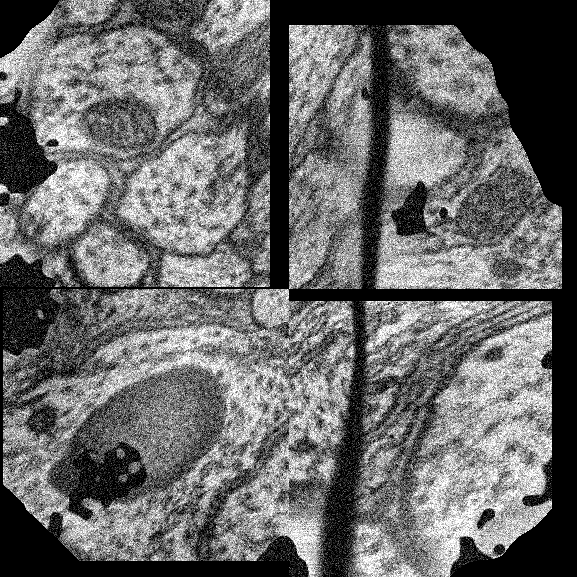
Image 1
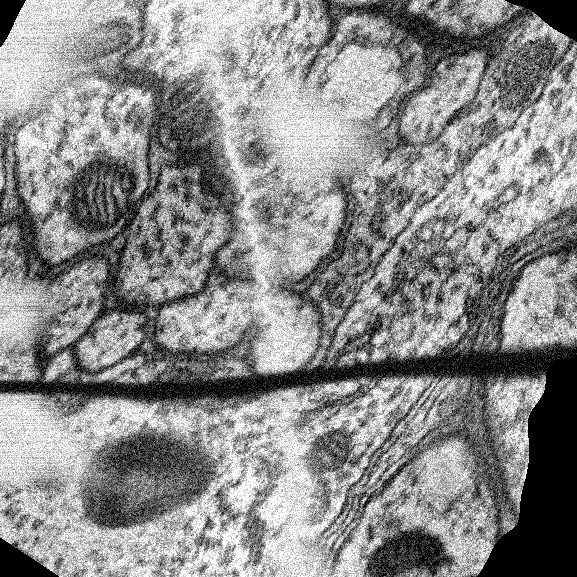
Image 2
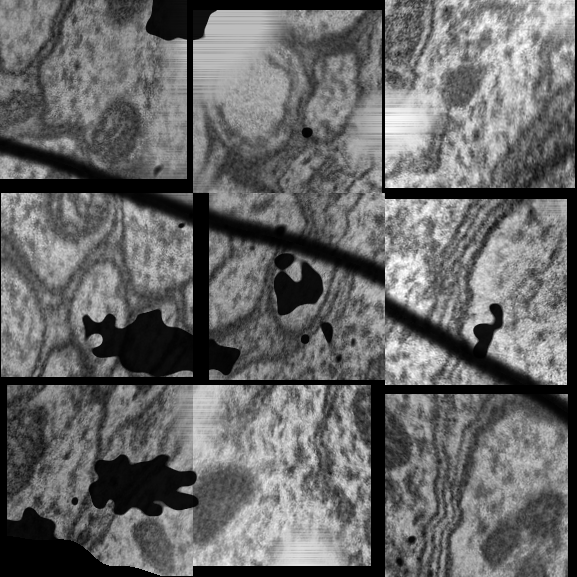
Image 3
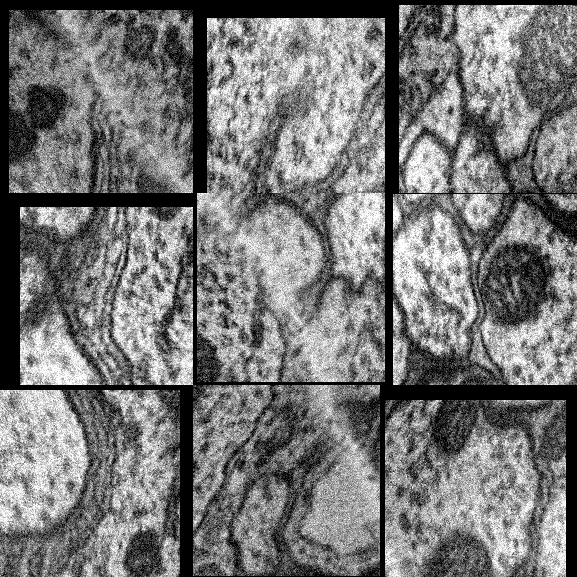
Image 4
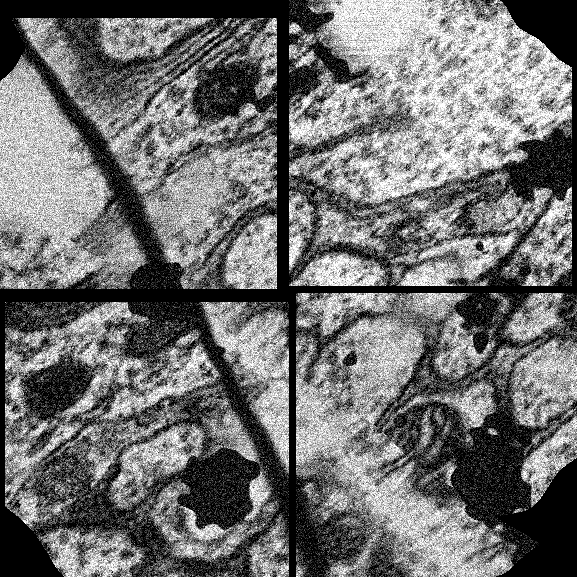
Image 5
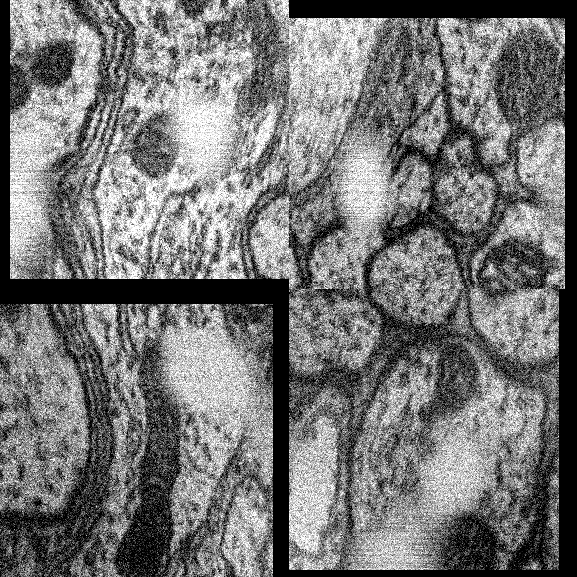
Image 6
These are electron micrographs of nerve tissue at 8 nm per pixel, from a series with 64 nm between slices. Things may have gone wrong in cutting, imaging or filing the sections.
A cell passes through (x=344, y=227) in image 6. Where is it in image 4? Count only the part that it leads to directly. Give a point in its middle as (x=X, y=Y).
(x=357, y=226)

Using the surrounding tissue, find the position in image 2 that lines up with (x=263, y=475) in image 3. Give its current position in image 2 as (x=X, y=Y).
(x=209, y=476)

